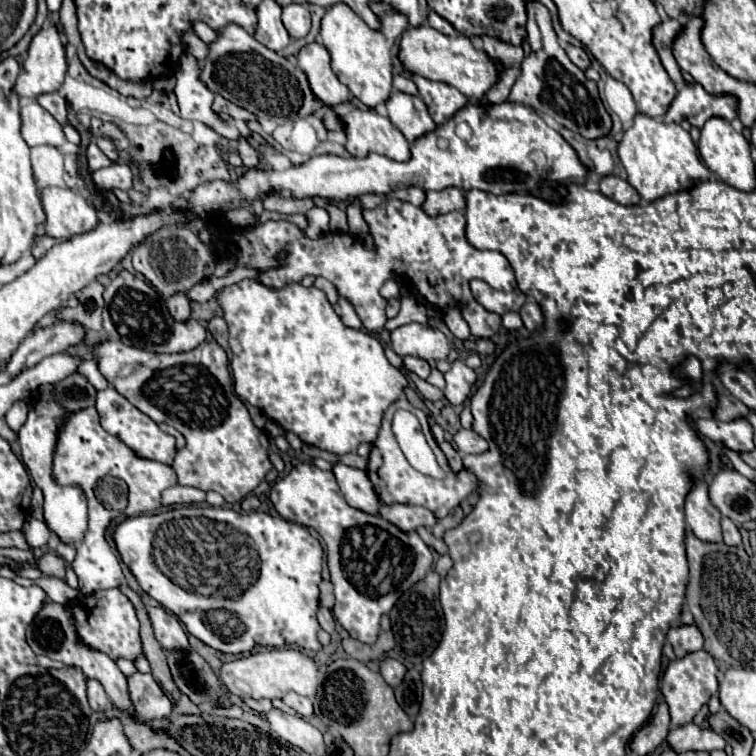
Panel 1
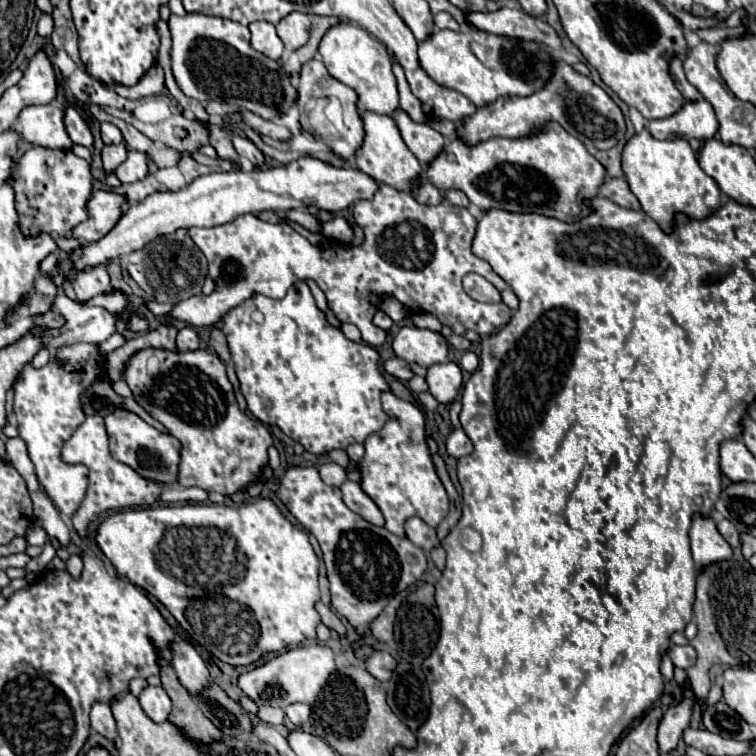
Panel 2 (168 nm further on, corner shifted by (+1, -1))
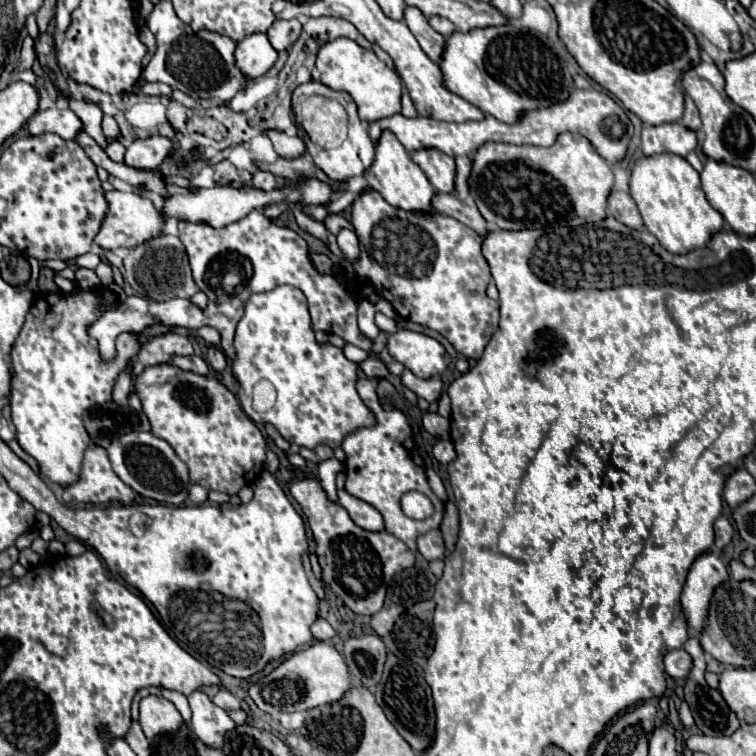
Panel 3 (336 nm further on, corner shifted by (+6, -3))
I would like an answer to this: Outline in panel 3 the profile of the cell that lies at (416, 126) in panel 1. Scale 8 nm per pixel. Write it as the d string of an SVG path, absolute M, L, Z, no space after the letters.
M430 148L428 152L412 152L412 160L422 168L422 172L428 176L428 180L438 192L446 192L446 194L456 192L454 158L444 156L442 152Z

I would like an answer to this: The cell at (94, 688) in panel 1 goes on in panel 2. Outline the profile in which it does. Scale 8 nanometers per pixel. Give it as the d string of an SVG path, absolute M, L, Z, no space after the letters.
M95 702L91 708L91 728L97 730L101 736L107 736L111 740L117 738L115 734L115 718L105 702Z

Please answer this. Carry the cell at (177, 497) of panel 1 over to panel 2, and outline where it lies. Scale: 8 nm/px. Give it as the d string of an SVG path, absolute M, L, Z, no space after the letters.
M167 486L161 494L163 502L207 502L207 492L201 488Z

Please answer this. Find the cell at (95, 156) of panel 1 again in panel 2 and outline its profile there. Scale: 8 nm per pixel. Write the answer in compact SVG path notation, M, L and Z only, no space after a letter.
M117 144L117 146L103 146L103 150L101 150L103 168L107 170L107 173L113 172L125 158L127 158L127 148L125 148L123 144Z

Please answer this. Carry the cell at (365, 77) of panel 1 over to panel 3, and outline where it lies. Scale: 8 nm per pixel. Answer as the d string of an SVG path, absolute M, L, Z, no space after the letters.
M340 38L332 40L332 44L324 44L324 48L320 48L320 56L316 58L316 72L318 80L324 86L332 90L344 90L354 98L362 122L388 118L400 112L400 96L402 96L400 76L392 68L388 68L382 60L378 60L378 56L372 50L358 46L354 40Z

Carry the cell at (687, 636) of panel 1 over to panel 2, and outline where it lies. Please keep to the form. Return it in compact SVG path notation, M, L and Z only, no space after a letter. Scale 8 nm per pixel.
M685 644L685 646L671 646L669 658L673 660L675 666L679 666L679 668L685 670L685 668L691 668L691 666L695 664L697 652L695 652L695 648L693 648L691 644Z

